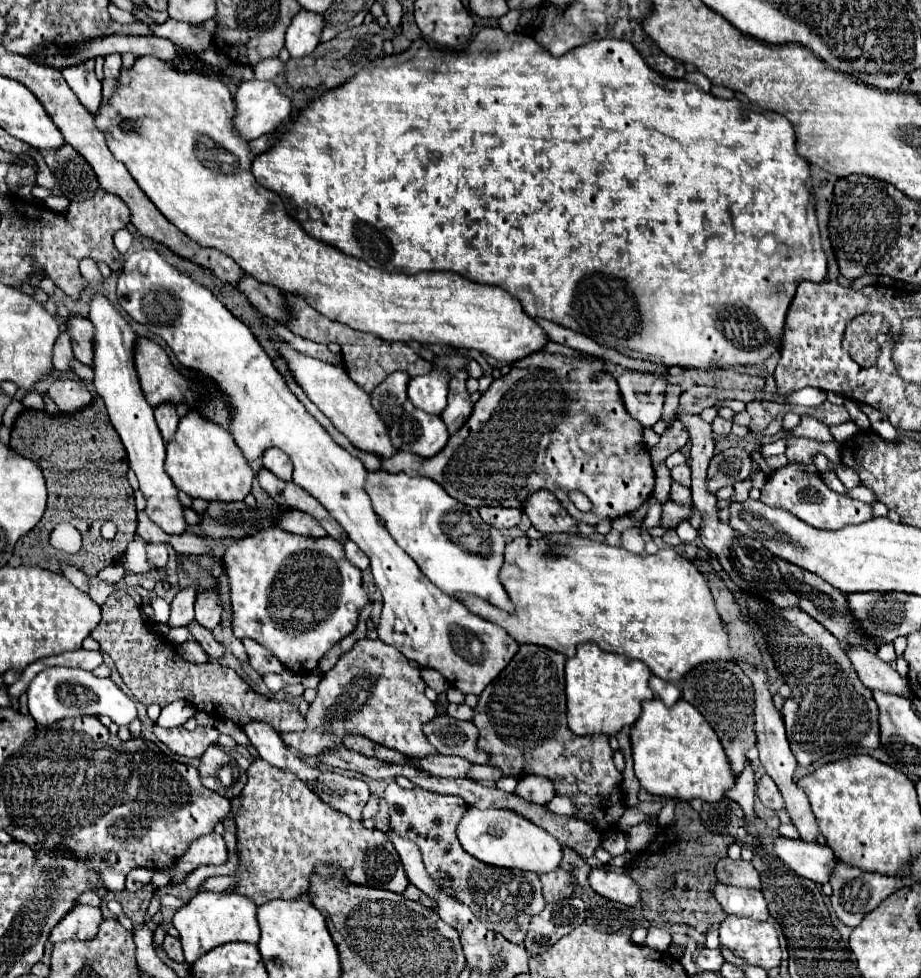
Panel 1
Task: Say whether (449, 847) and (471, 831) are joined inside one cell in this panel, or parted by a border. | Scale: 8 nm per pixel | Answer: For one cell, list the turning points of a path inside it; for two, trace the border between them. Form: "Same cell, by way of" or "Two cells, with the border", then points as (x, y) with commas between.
Two cells, with the border (468, 807), (467, 812), (457, 825), (456, 832), (461, 847), (469, 855), (487, 865), (504, 867), (505, 869), (532, 871), (538, 875)

